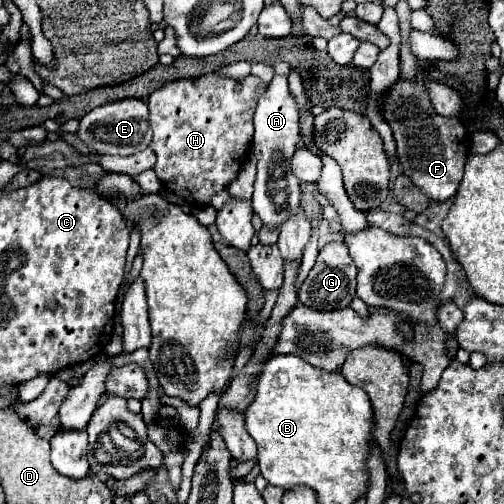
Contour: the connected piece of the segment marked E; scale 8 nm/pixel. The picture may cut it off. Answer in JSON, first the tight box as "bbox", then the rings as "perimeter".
{"bbox":[76,98,152,156],"perimeter":[[[124,98],[124,100],[116,100],[116,102],[108,102],[104,106],[98,106],[80,118],[80,126],[78,126],[76,136],[86,146],[90,146],[90,150],[94,150],[98,154],[130,156],[132,152],[140,152],[152,140],[148,106],[140,98]]]}

